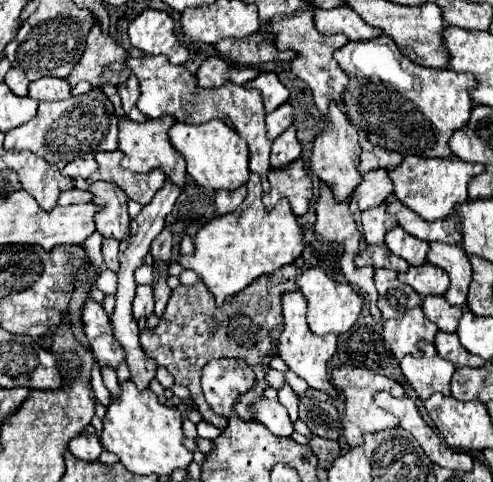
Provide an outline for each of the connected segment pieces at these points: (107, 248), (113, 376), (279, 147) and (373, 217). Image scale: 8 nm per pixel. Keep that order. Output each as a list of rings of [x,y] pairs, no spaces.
[[[104,240],[102,242],[102,256],[104,256],[106,268],[112,270],[114,274],[118,274],[118,268],[120,268],[120,262],[118,262],[118,242]]]
[[[110,367],[101,369],[101,375],[106,388],[109,390],[113,398],[117,398],[120,394],[120,385],[118,383],[116,371]]]
[[[290,126],[284,134],[280,134],[280,138],[276,138],[276,142],[272,144],[272,170],[280,170],[286,168],[288,164],[292,164],[294,160],[300,158],[302,146],[296,138],[296,126]]]
[[[386,204],[364,210],[360,220],[362,220],[362,228],[364,228],[364,240],[366,240],[366,244],[372,244],[372,246],[382,246],[386,232],[398,224],[394,218],[388,218]]]

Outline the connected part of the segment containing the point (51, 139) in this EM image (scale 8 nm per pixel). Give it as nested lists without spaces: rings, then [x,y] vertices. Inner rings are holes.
[[[92,88],[90,92],[72,96],[68,100],[40,102],[38,114],[30,122],[6,134],[4,148],[34,152],[50,164],[68,164],[84,154],[114,152],[118,148],[118,118],[106,94]]]

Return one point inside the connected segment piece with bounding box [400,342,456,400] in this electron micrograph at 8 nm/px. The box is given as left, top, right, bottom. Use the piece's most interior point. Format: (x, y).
(428, 374)

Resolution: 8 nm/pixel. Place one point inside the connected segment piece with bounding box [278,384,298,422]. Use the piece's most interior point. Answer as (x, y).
(287, 397)

